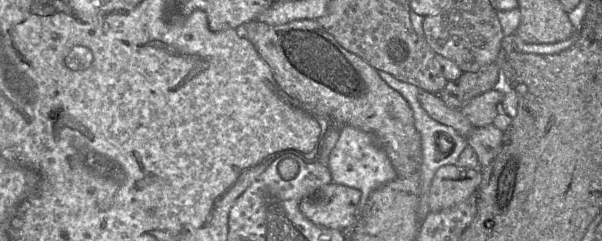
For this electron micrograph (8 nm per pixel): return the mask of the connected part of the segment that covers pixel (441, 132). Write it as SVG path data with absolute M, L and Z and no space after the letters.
M377 71L377 72L379 77L390 88L397 91L407 101L413 113L415 128L420 135L422 157L419 170L420 193L419 193L417 216L419 222L422 223L427 217L428 213L430 212L429 193L430 193L431 182L437 169L439 169L441 166L444 165L456 165L460 154L465 149L465 147L468 146L467 139L461 136L452 127L437 122L426 113L426 111L422 108L418 99L420 92L426 92L426 91L423 91L417 86L397 80L396 78L394 78L393 76L384 71Z

